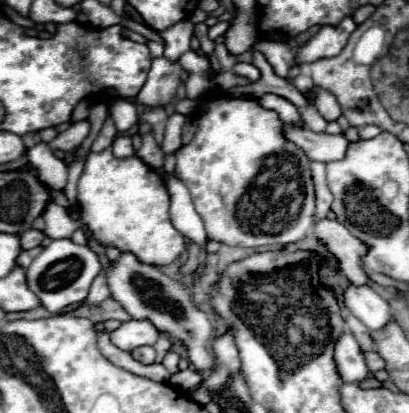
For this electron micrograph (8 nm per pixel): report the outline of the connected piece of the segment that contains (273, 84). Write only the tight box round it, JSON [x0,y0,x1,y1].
[228,50,308,108]

